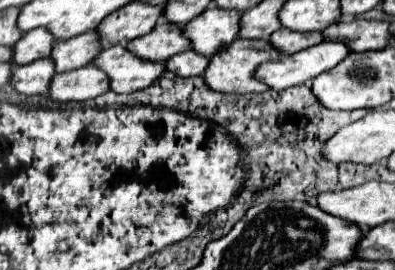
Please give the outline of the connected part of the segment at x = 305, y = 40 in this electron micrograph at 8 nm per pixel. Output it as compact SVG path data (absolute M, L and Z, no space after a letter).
M280 28L270 36L270 44L276 46L282 54L294 54L300 50L306 50L314 44L320 44L324 38L320 32L292 32L288 28Z

